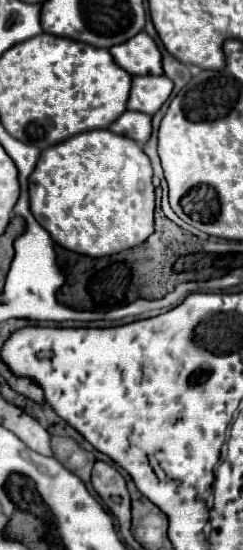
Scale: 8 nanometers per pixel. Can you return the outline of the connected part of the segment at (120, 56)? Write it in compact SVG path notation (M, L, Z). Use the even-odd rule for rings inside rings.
M144 31L124 45L114 45L110 53L130 75L162 75L162 55L158 45Z

